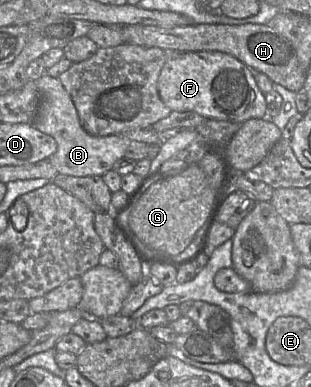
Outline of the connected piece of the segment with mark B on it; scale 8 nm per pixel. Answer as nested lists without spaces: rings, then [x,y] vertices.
[[[44,74],[36,80],[40,104],[32,122],[40,132],[53,137],[57,151],[49,158],[58,173],[75,176],[103,176],[113,168],[115,162],[125,157],[131,140],[121,135],[98,137],[88,134],[81,126],[76,107],[58,78]]]

